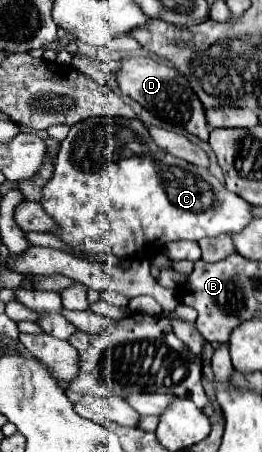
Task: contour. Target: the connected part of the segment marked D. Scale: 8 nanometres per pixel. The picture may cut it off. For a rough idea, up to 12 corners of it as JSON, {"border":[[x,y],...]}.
{"border":[[123,57],[121,93],[203,141],[203,105],[175,67]]}

